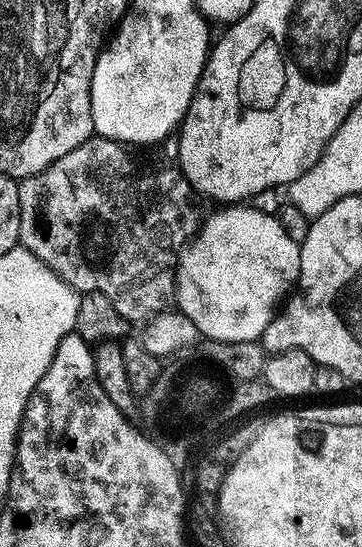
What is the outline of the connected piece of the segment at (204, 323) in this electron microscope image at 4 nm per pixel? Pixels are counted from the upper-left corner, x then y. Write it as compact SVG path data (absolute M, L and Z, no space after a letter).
M230 204L225 208L218 208L218 211L211 216L210 219L203 221L198 227L197 234L189 239L188 245L178 256L178 268L176 271L176 292L196 292L196 296L190 296L192 300L196 298L196 310L198 314L192 314L192 324L196 324L199 335L203 339L212 341L252 341L258 342L261 339L264 328L268 328L268 324L274 319L276 311L279 309L280 303L295 289L298 273L300 272L300 242L296 237L293 238L288 231L282 227L281 217L273 214L265 214L258 211L251 204Z

